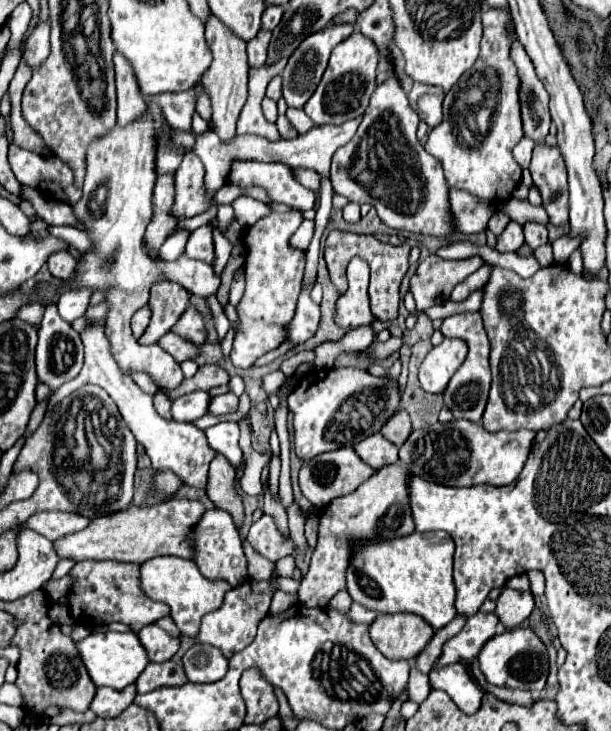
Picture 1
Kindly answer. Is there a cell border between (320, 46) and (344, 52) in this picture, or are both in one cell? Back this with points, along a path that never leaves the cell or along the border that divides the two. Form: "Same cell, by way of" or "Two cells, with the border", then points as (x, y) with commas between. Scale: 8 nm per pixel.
Two cells, with the border (303, 109), (323, 78), (332, 55), (332, 50), (340, 42), (349, 38), (356, 28)

